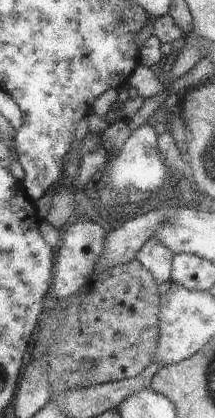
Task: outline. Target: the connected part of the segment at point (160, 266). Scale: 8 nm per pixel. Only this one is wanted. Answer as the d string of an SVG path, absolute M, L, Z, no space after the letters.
M152 239L145 243L137 253L136 262L150 271L158 286L171 280L171 263L175 252L160 240Z

